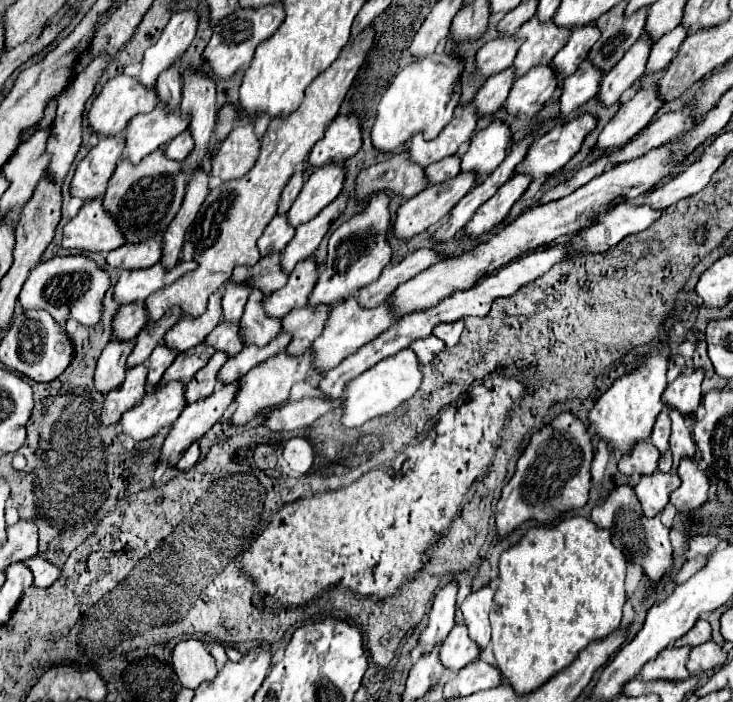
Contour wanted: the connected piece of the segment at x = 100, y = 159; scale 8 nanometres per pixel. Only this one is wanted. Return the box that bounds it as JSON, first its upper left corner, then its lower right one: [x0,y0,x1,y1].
[70,134,124,200]

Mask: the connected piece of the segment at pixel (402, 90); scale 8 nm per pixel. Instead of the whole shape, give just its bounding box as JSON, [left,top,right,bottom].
[372,54,464,152]

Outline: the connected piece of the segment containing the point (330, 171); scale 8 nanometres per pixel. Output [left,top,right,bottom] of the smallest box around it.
[288,164,346,226]

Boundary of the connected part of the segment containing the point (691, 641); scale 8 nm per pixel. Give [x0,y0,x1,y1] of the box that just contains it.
[678,620,712,648]

